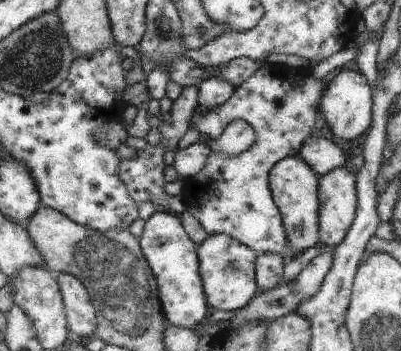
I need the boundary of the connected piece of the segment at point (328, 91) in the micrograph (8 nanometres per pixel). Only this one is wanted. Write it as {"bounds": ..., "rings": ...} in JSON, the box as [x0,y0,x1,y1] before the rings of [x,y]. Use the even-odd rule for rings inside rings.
{"bounds":[320,69,372,140],"rings":[[[353,69],[341,70],[337,77],[324,87],[321,94],[320,110],[330,131],[337,137],[347,140],[364,135],[371,127],[372,97],[372,89],[362,73],[357,73]]]}

